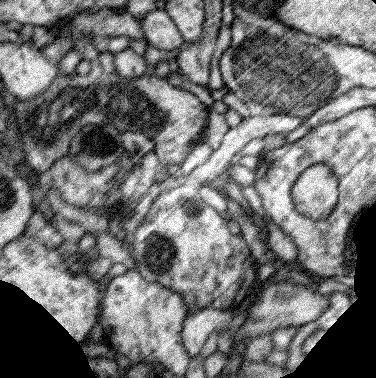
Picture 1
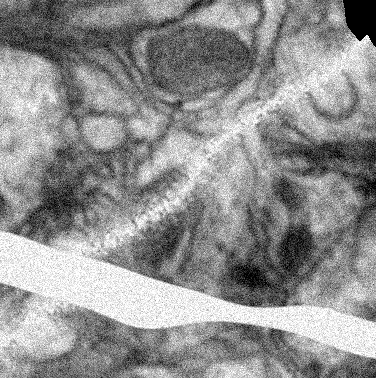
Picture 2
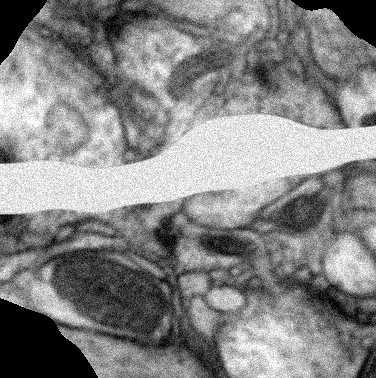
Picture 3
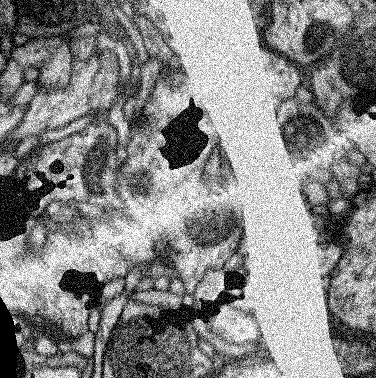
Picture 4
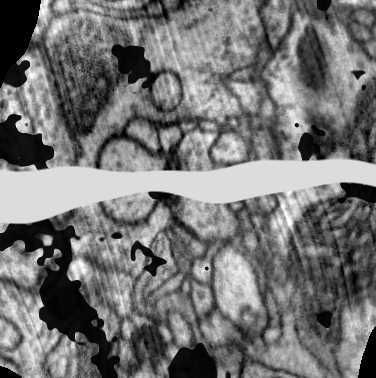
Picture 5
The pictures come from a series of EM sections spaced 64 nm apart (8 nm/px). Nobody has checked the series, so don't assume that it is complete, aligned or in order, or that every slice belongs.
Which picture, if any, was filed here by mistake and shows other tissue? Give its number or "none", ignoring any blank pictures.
5

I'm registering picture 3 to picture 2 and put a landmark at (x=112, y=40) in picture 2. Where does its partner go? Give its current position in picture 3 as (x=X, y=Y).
(x=176, y=347)

